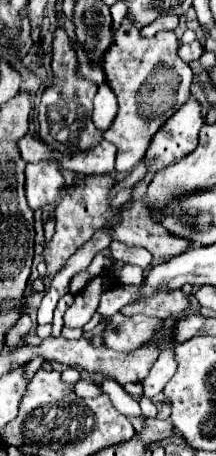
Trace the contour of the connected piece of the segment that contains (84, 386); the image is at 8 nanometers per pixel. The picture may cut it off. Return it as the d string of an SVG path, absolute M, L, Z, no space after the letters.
M78 381L76 383L76 395L80 395L80 397L98 397L100 389L92 381Z

